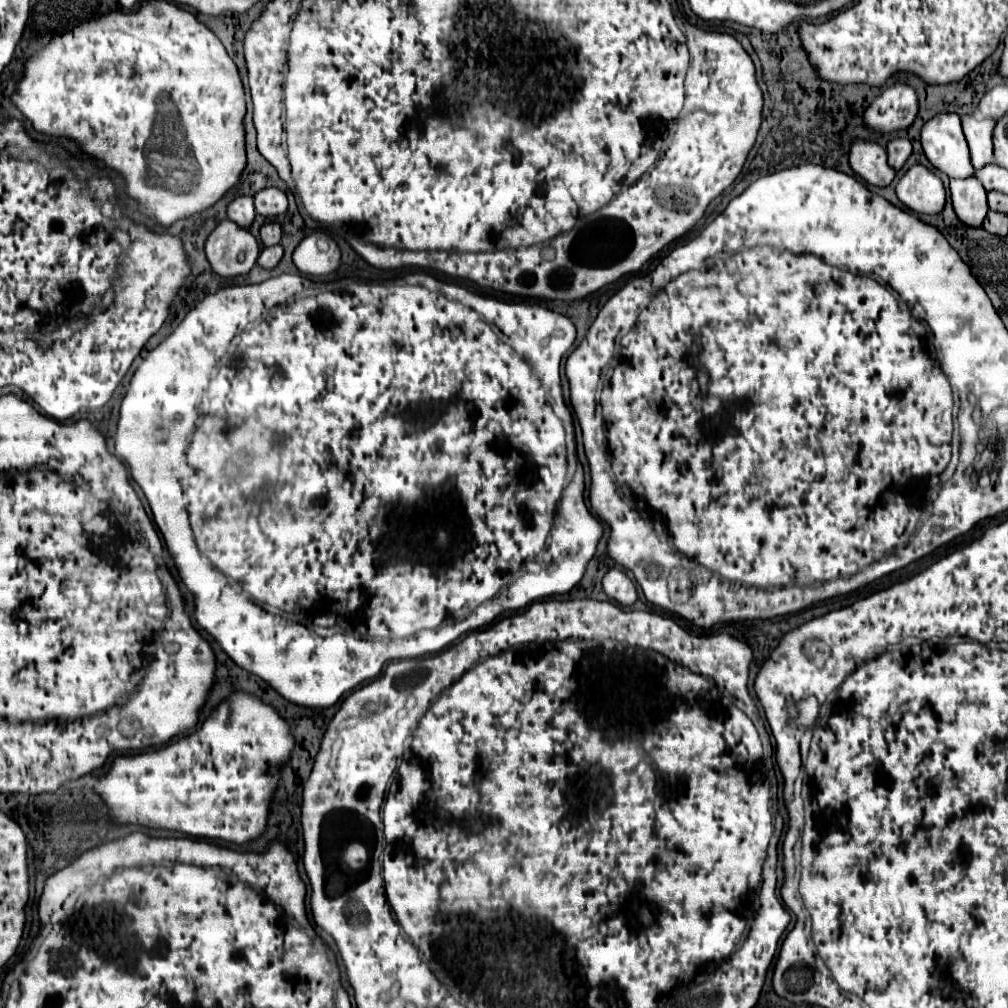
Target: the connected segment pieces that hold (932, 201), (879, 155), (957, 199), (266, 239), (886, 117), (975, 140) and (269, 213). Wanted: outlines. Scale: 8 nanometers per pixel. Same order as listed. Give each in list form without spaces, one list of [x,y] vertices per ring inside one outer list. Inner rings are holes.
[[[923,164],[911,166],[895,186],[897,198],[917,214],[939,214],[945,206],[945,188],[937,174]]]
[[[851,140],[849,164],[871,186],[889,186],[895,170],[887,162],[887,150],[871,140]]]
[[[967,176],[967,180],[953,178],[951,180],[951,200],[953,208],[961,222],[967,226],[981,226],[987,214],[987,192],[981,188],[977,176]]]
[[[267,222],[261,226],[261,240],[265,246],[277,244],[281,240],[281,226],[277,222]]]
[[[893,82],[865,110],[865,124],[877,132],[905,130],[919,110],[917,92],[907,82]]]
[[[963,114],[963,132],[971,148],[971,164],[975,170],[983,168],[985,164],[993,162],[993,144],[991,134],[995,128],[995,122],[989,118],[981,118],[975,114]]]
[[[263,188],[255,194],[255,210],[265,218],[279,216],[287,210],[287,196],[279,188]]]

